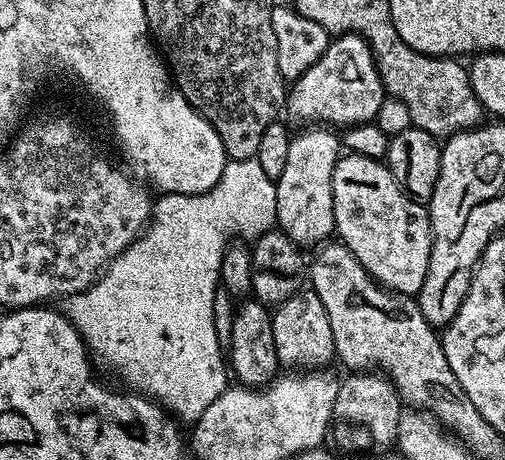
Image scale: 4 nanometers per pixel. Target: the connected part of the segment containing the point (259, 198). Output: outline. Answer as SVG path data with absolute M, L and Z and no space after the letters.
M255 158L250 160L229 159L227 166L222 170L222 178L209 192L202 194L178 194L169 192L161 195L155 201L154 213L147 228L142 235L124 251L121 256L117 256L107 268L104 269L99 280L92 283L84 292L79 292L73 296L67 297L66 315L68 321L76 327L76 333L84 339L84 346L93 357L96 356L108 368L113 368L122 379L125 380L129 389L135 390L140 394L147 394L157 404L163 406L173 417L181 421L195 422L218 398L223 394L224 389L230 384L230 368L226 363L226 352L222 347L222 336L216 333L216 288L221 283L220 267L222 266L223 254L227 250L230 241L241 232L243 239L248 242L255 242L259 236L273 231L277 227L276 223L276 181L266 178L262 166L258 166Z

